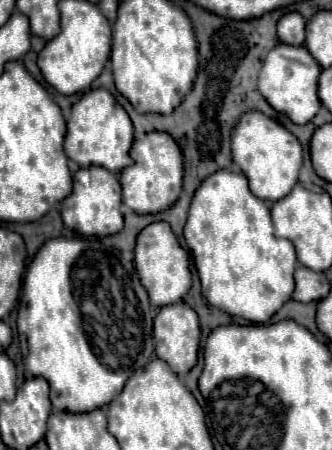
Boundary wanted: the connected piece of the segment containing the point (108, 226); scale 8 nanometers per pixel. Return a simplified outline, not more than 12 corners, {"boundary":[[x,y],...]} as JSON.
{"boundary":[[81,167],[61,203],[67,229],[123,227],[121,185],[105,167]]}

